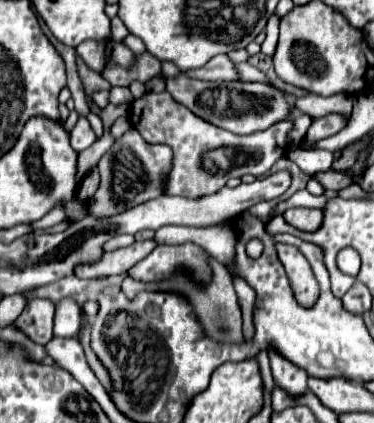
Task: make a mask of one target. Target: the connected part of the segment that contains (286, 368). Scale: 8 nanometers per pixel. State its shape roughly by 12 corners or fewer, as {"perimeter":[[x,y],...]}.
{"perimeter":[[269,350],[273,380],[289,398],[309,390],[303,368]]}

